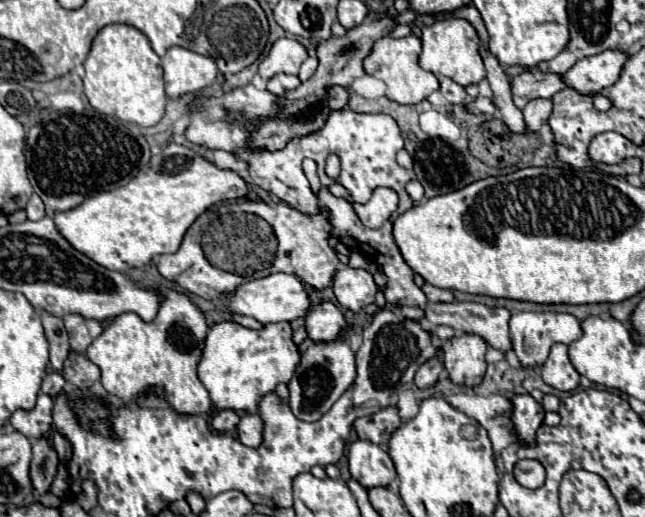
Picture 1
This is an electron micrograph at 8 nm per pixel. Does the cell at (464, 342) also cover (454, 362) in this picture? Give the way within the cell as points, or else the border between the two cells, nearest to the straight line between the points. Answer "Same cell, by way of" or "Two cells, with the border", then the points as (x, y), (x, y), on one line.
Same cell, by way of (458, 352)

